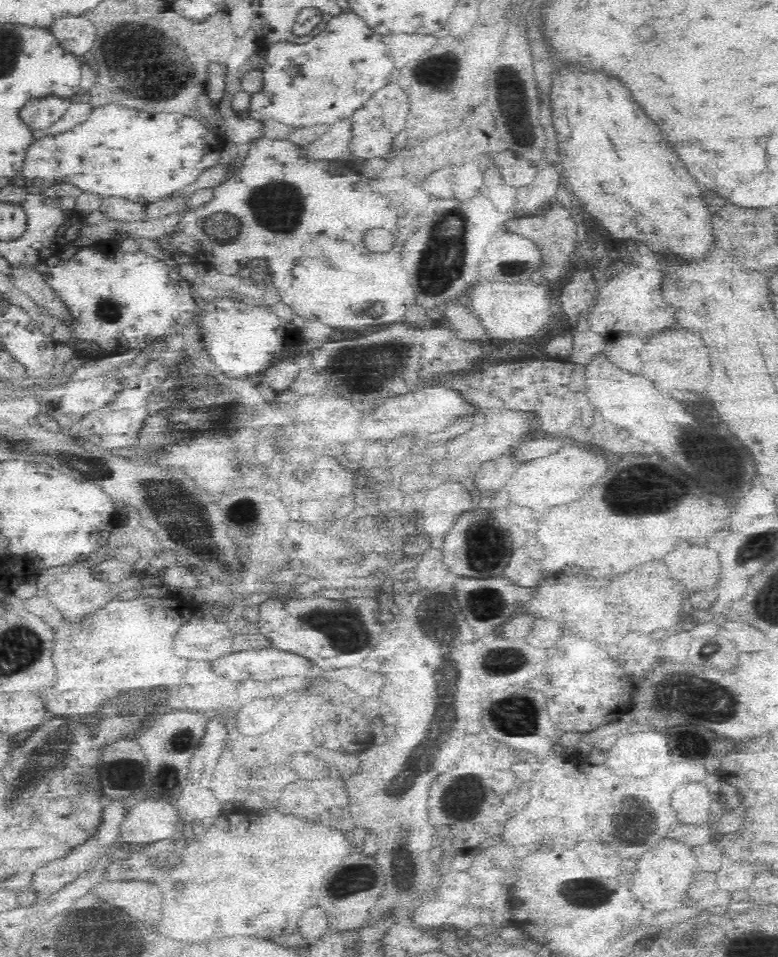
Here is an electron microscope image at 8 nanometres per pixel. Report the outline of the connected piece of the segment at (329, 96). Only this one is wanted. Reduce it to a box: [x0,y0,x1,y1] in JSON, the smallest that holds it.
[245,12,395,126]

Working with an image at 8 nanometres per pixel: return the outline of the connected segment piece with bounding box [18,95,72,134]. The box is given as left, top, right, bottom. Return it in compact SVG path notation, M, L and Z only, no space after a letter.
M54 95L44 99L30 99L20 108L20 119L31 131L39 134L50 124L54 124L64 112L71 99L61 99Z

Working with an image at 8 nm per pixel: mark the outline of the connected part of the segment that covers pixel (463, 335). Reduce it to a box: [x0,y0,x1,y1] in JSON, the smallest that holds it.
[444,301,484,341]

